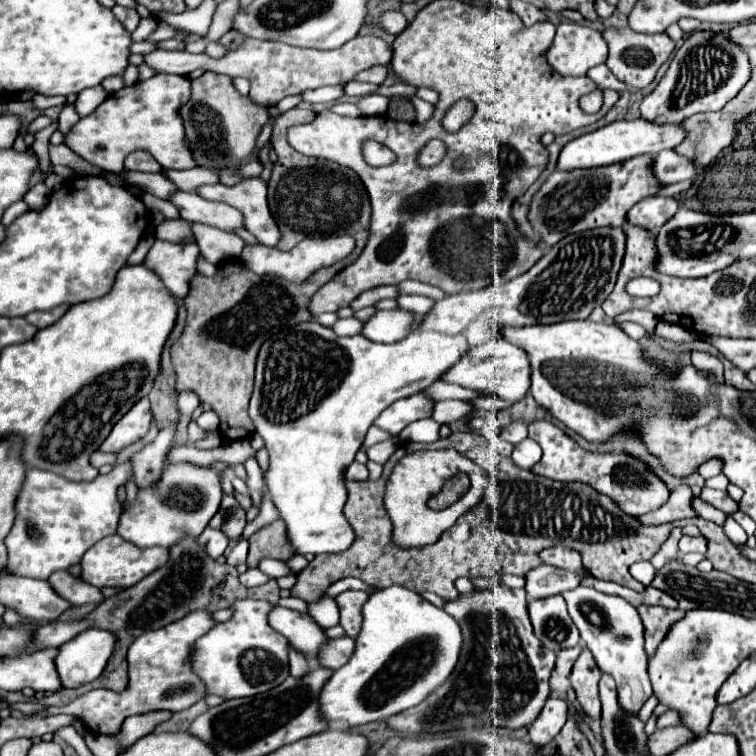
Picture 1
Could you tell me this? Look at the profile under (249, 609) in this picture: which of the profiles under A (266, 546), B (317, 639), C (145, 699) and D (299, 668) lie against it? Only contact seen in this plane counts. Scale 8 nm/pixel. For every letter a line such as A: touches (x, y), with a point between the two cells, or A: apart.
A: apart
B: touches (275, 629)
C: touches (190, 660)
D: touches (288, 661)

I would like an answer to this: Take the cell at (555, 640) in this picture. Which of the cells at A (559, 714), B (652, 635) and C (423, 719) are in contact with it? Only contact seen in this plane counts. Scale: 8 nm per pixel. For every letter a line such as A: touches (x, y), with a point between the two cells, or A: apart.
A: apart
B: apart
C: touches (534, 633)

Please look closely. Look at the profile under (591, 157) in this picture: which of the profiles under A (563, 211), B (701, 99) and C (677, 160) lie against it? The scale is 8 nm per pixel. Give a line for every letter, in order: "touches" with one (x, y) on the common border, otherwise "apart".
A: touches (606, 165)
B: touches (658, 122)
C: touches (665, 149)

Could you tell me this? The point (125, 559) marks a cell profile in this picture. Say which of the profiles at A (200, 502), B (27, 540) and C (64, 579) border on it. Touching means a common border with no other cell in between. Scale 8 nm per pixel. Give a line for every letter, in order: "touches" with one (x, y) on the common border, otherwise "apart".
A: touches (138, 545)
B: touches (95, 543)
C: touches (90, 583)

